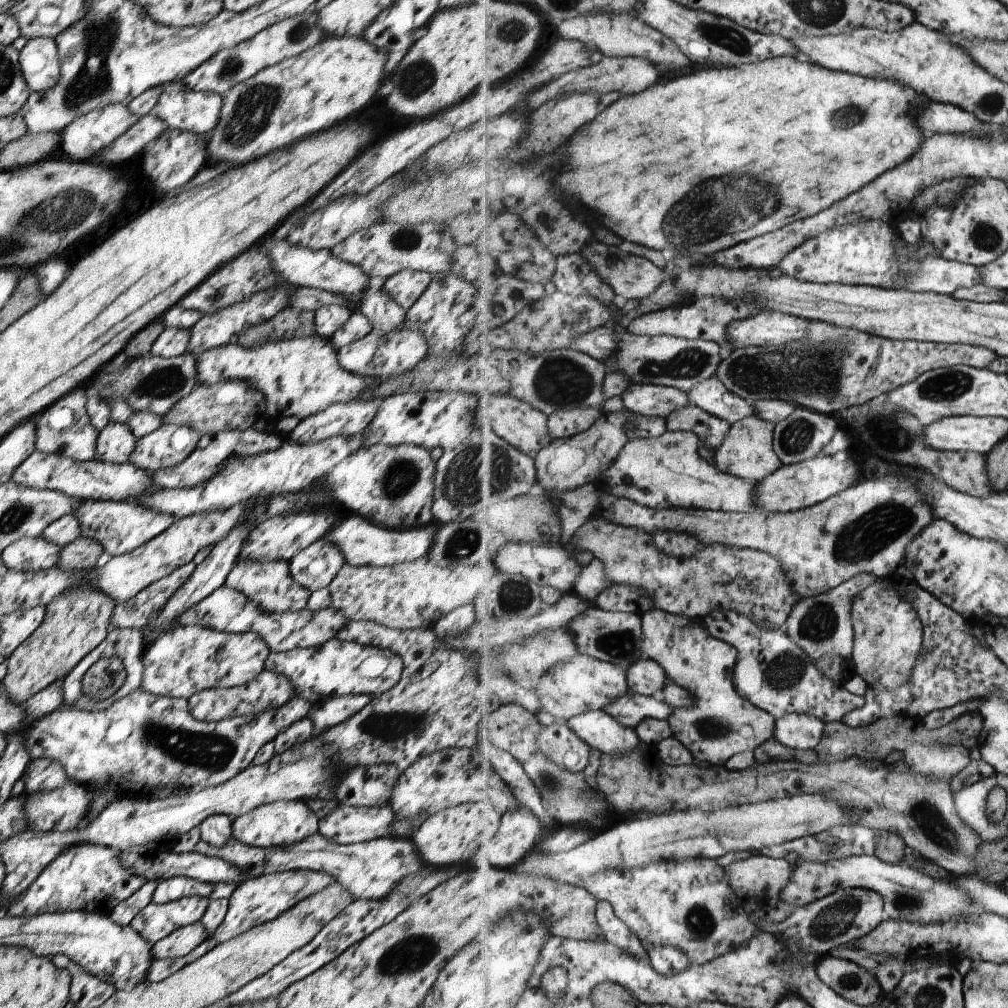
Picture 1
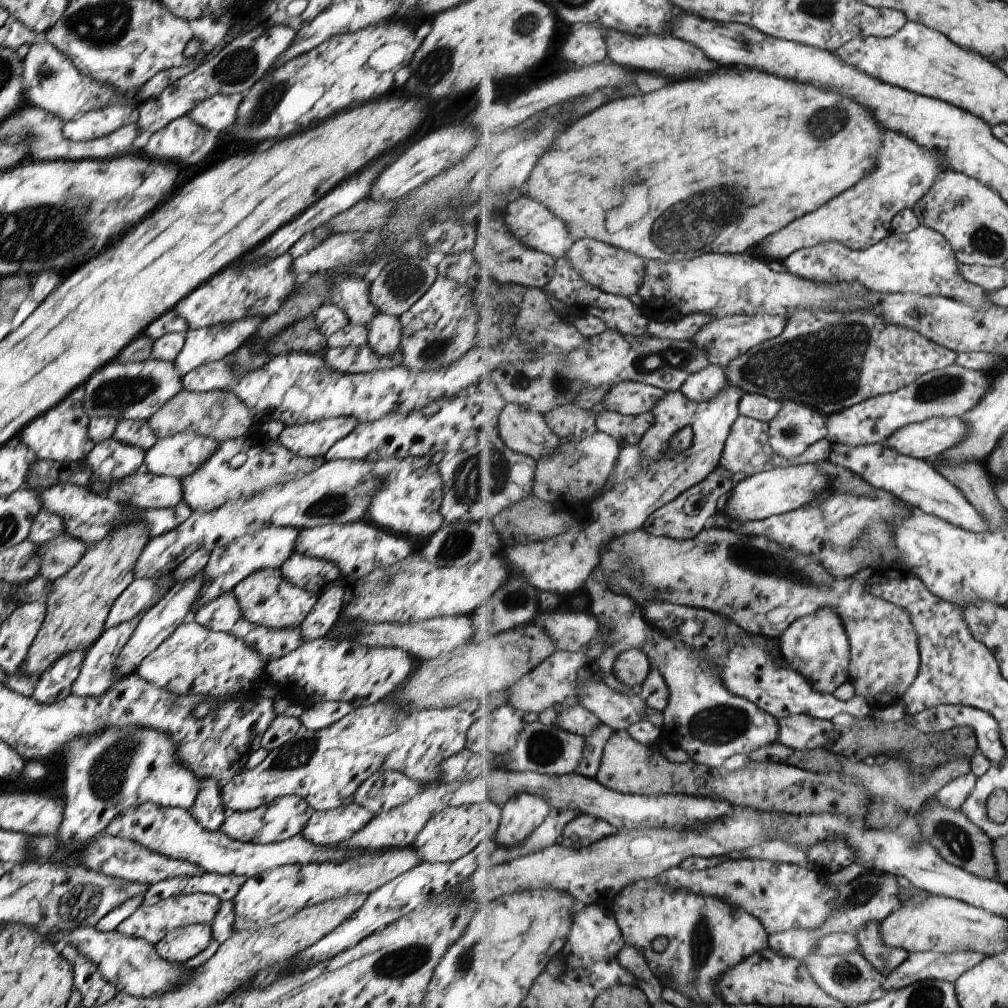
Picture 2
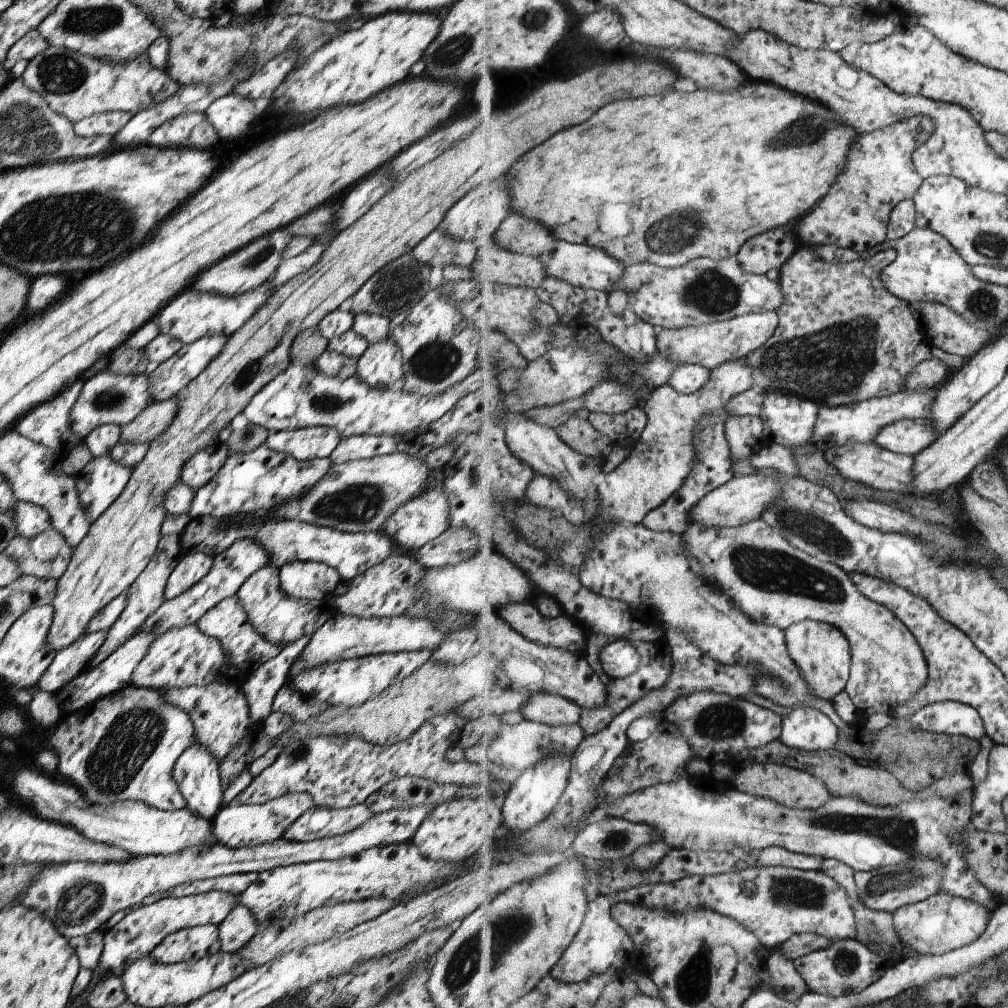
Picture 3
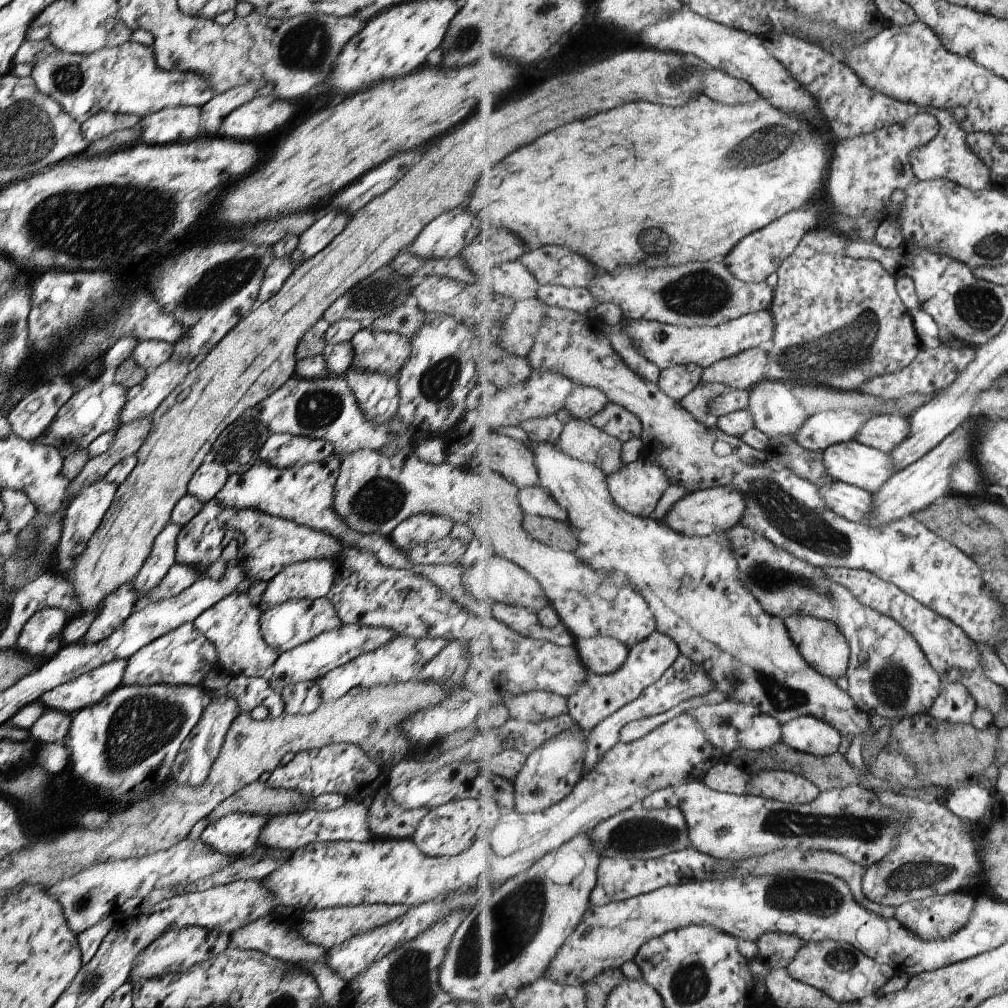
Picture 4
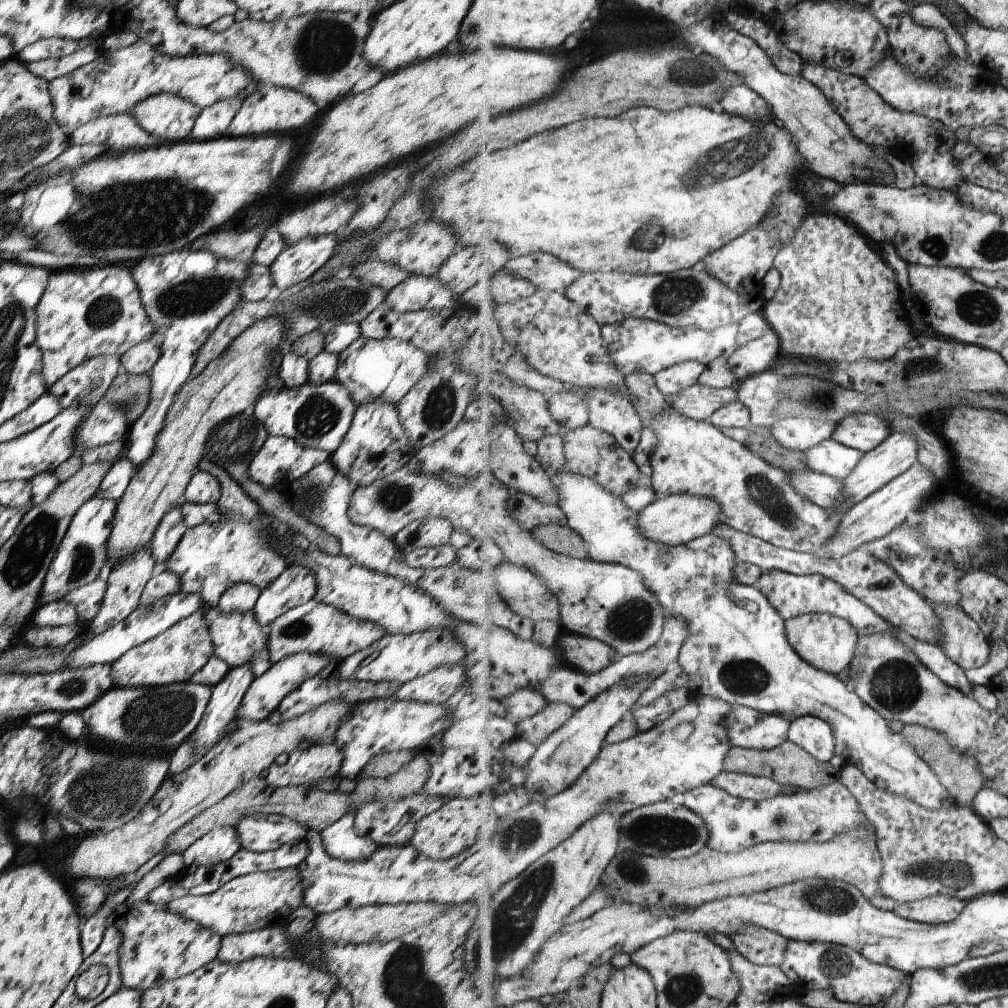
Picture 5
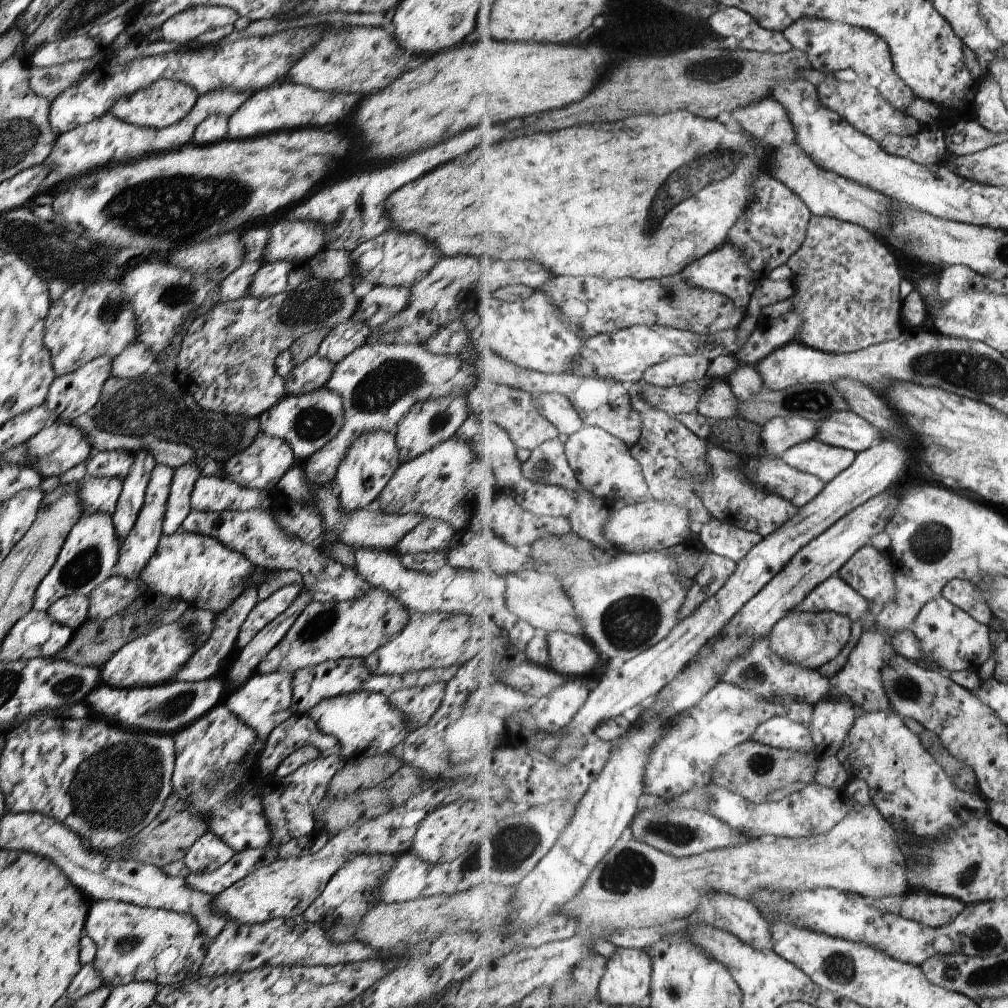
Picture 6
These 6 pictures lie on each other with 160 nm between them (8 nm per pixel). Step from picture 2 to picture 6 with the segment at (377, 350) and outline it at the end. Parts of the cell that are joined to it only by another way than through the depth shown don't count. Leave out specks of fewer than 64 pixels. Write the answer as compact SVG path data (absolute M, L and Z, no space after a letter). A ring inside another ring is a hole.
M385 431L364 433L352 442L346 455L337 466L333 484L337 490L339 506L354 520L355 512L374 506L375 498L387 484L393 471L399 466L397 449L394 443L394 434Z

